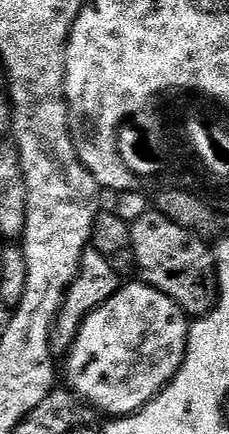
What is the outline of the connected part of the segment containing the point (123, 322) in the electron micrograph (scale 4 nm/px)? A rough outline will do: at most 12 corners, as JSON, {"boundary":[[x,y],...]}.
{"boundary":[[133,280],[82,324],[67,385],[136,413],[180,370],[189,315]]}

